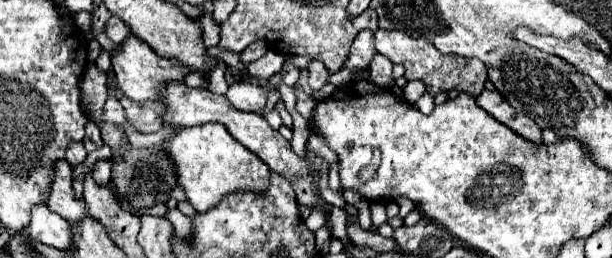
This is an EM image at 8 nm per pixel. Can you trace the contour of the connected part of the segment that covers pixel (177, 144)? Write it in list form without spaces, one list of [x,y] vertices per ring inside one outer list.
[[[221,123],[177,127],[175,133],[163,141],[163,151],[175,167],[177,185],[197,211],[211,209],[219,199],[237,189],[267,189],[269,167],[235,141]]]

